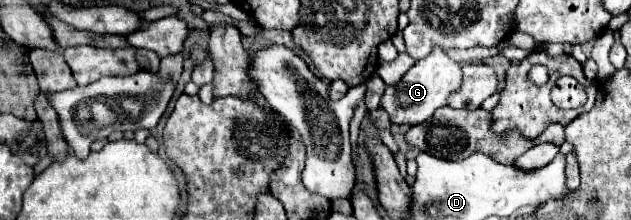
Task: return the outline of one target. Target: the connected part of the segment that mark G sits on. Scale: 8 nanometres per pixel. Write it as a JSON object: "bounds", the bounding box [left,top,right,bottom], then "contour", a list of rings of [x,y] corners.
{"bounds":[380,48,462,126],"contour":[[[436,48],[428,58],[416,60],[416,64],[396,84],[386,86],[380,106],[388,112],[392,124],[408,124],[408,126],[422,124],[434,114],[434,110],[446,106],[448,94],[452,90],[458,90],[460,82],[462,82],[460,64],[450,60],[442,48]]]}

